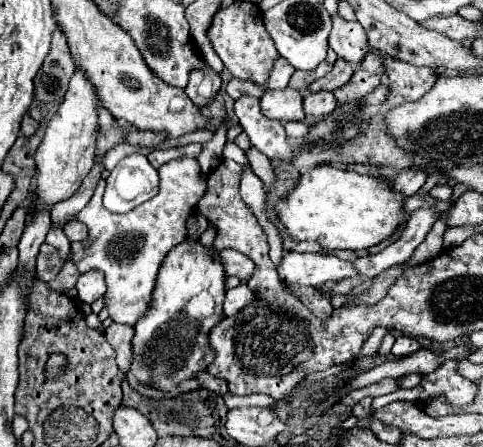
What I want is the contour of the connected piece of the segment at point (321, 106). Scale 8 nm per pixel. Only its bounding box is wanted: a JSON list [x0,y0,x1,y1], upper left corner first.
[303,91,337,117]

